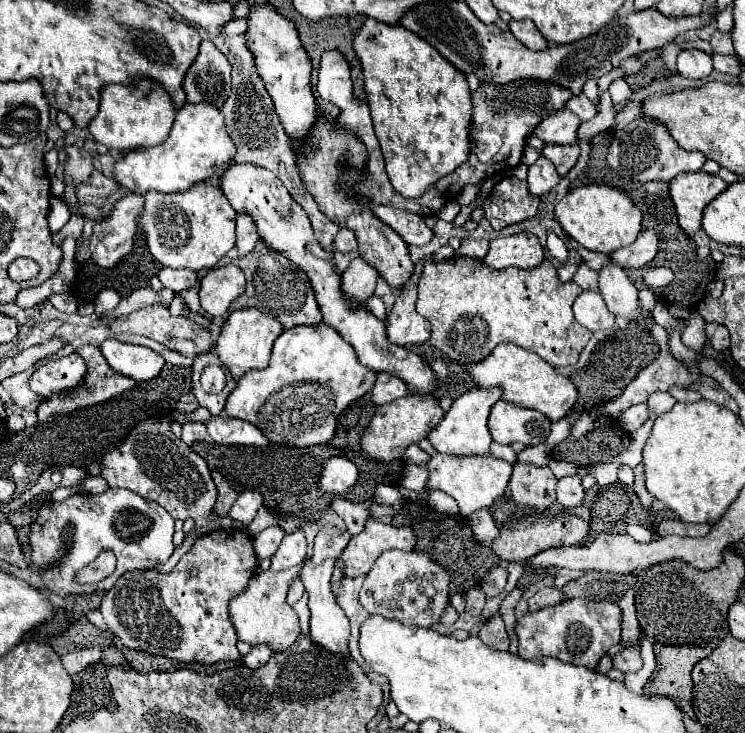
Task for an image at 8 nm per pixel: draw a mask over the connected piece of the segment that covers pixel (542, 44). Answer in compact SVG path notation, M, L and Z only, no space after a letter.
M523 19L523 21L511 21L509 27L511 27L511 33L513 33L513 35L515 35L527 49L533 49L533 51L547 49L547 41L545 41L545 37L537 31L537 27L535 27L529 19Z

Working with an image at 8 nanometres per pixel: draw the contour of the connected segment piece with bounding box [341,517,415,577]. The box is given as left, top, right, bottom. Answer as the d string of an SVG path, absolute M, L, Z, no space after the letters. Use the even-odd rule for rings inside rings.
M367 519L365 529L351 537L347 547L343 549L343 563L345 563L345 577L357 577L371 571L375 559L387 549L413 549L415 547L415 533L411 527L393 527L379 519Z

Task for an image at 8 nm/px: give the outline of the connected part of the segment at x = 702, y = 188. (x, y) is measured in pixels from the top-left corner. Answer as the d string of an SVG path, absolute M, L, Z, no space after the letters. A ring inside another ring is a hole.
M703 171L681 173L669 183L671 199L679 217L679 225L687 235L693 235L701 227L703 209L727 189L727 183L719 175Z

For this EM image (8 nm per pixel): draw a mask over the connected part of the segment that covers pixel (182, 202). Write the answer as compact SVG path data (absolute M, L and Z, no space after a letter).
M197 183L181 193L165 195L149 191L145 195L141 229L145 231L149 251L163 267L201 271L213 269L235 247L235 215L221 187Z

